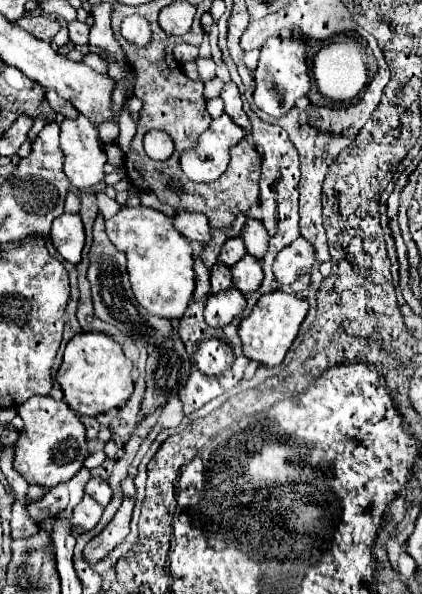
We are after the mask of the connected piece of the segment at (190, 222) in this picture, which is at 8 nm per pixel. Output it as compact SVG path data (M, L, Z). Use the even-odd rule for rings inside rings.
M176 210L176 214L172 216L172 224L188 240L198 240L200 244L206 244L210 240L210 226L204 214Z

